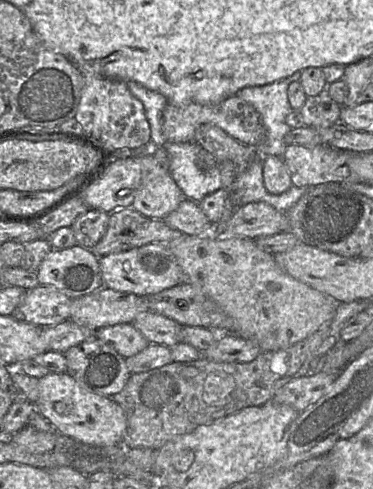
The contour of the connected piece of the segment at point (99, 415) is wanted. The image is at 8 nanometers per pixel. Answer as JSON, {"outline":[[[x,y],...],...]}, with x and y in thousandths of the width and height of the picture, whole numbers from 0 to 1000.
{"outline":[[[131,761],[102,781],[105,812],[94,836],[142,875],[217,906],[255,912],[324,910],[340,877],[332,836],[295,812],[223,796],[182,763]]]}

